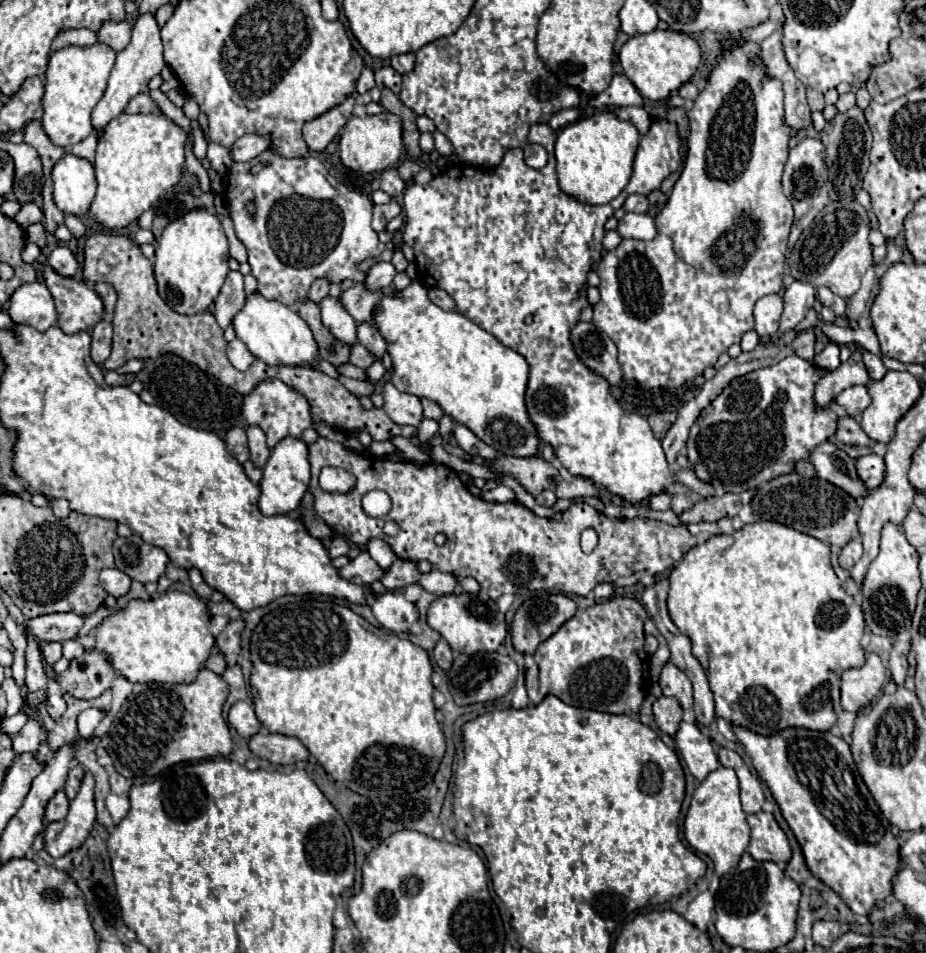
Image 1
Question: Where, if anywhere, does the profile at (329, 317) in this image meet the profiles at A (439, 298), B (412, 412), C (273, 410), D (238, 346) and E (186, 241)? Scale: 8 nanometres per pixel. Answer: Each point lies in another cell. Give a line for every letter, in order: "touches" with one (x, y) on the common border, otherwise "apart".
A: apart
B: apart
C: apart
D: apart
E: apart

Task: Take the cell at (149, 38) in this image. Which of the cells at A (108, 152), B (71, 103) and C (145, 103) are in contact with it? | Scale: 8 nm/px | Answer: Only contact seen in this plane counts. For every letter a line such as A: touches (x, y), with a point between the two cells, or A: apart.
A: touches (109, 121)
B: touches (103, 92)
C: touches (134, 97)

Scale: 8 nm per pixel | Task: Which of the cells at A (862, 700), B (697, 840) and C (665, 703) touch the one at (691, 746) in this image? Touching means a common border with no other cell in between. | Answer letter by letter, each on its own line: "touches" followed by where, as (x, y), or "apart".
A: apart
B: touches (709, 773)
C: touches (679, 728)

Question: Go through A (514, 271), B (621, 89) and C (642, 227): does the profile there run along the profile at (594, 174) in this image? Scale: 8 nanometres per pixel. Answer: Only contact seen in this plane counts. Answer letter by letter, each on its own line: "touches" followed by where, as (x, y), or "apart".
A: touches (582, 201)
B: touches (602, 109)
C: apart

